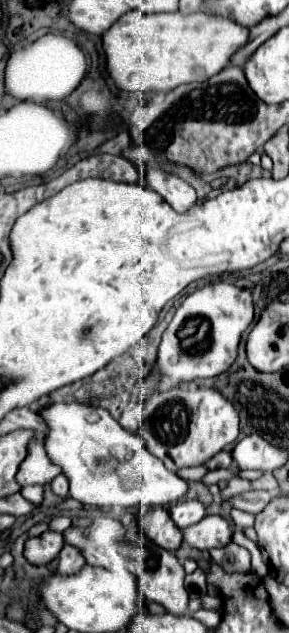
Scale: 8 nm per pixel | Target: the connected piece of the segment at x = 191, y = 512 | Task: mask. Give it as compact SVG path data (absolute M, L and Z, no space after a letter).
M183 500L169 508L171 520L177 524L177 528L187 528L189 524L197 524L205 516L205 508L197 500Z

